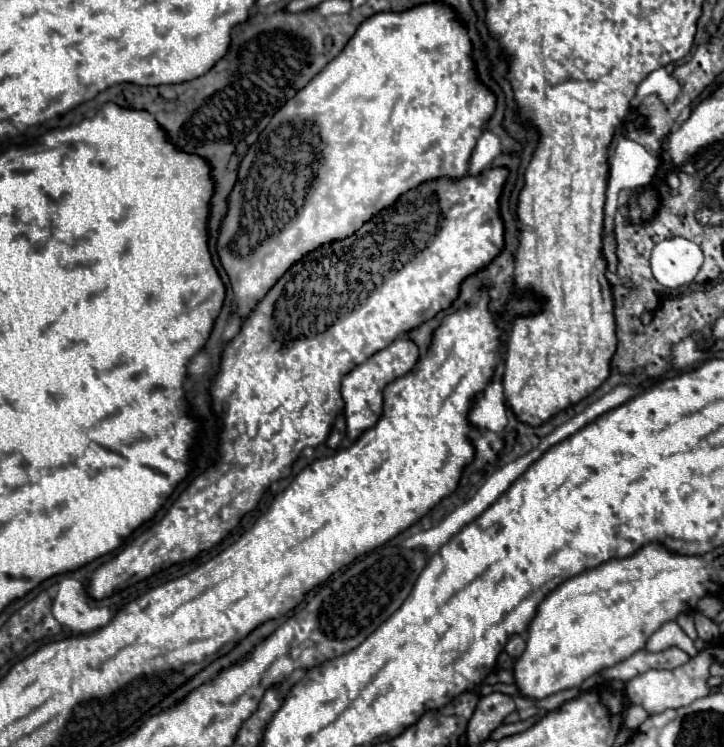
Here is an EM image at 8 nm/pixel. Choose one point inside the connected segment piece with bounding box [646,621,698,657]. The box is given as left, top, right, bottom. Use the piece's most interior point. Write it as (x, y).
(670, 634)

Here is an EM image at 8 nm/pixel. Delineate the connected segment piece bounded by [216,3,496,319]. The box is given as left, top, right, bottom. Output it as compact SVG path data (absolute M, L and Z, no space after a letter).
M424 3L414 9L402 11L402 13L376 13L370 19L366 19L356 35L348 41L344 51L330 61L304 89L300 89L286 105L282 105L274 119L270 119L266 131L258 137L258 143L250 147L250 151L242 159L242 167L238 169L238 181L234 185L234 191L228 199L228 211L220 225L220 235L216 241L216 251L220 257L220 263L230 279L232 291L234 291L234 313L242 319L250 315L250 311L256 307L256 303L274 287L274 283L294 265L302 255L314 251L314 247L322 247L332 241L342 241L362 223L370 221L378 211L390 207L394 199L404 195L406 191L418 187L418 183L430 181L430 179L462 179L468 169L468 159L472 155L472 149L476 145L476 139L482 135L482 125L490 119L490 115L496 109L494 95L478 81L476 71L472 67L472 43L468 39L468 31L456 21L454 11L444 3Z

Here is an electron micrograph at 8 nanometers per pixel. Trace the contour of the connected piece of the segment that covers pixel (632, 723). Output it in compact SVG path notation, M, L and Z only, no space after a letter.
M630 705L628 711L626 711L624 727L626 727L628 731L636 731L646 719L648 719L648 713L646 713L642 707L638 707L638 705Z

